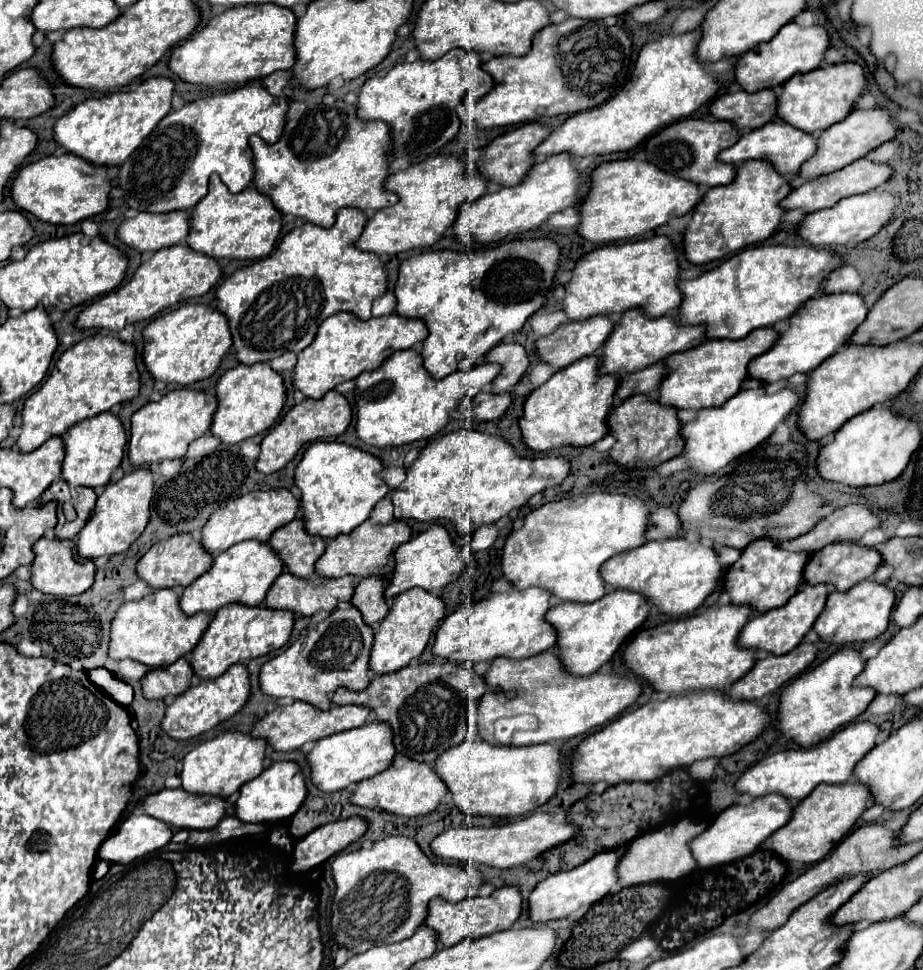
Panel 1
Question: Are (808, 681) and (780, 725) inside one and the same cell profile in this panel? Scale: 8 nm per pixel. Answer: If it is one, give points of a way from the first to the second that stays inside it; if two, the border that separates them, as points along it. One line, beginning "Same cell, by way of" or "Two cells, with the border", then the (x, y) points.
Same cell, by way of (788, 700)

